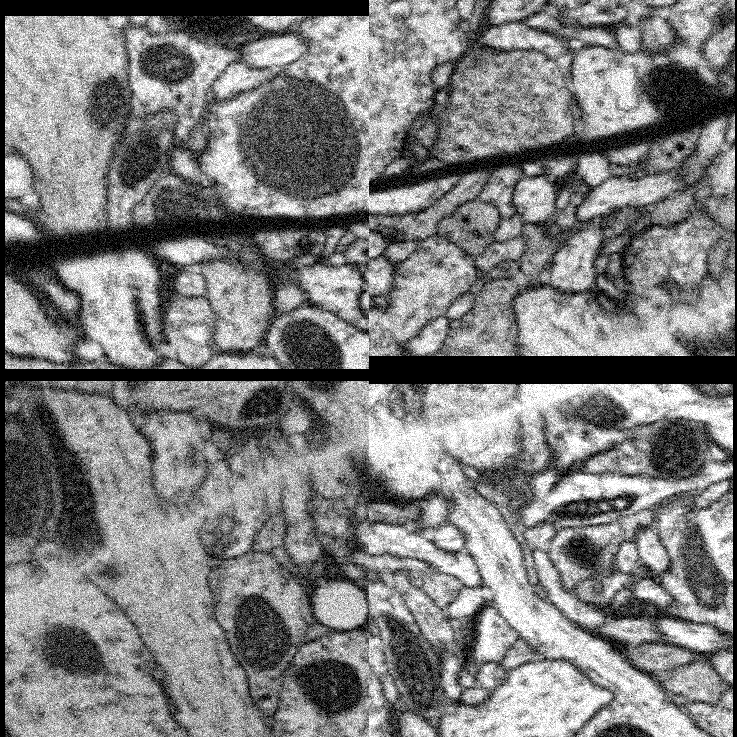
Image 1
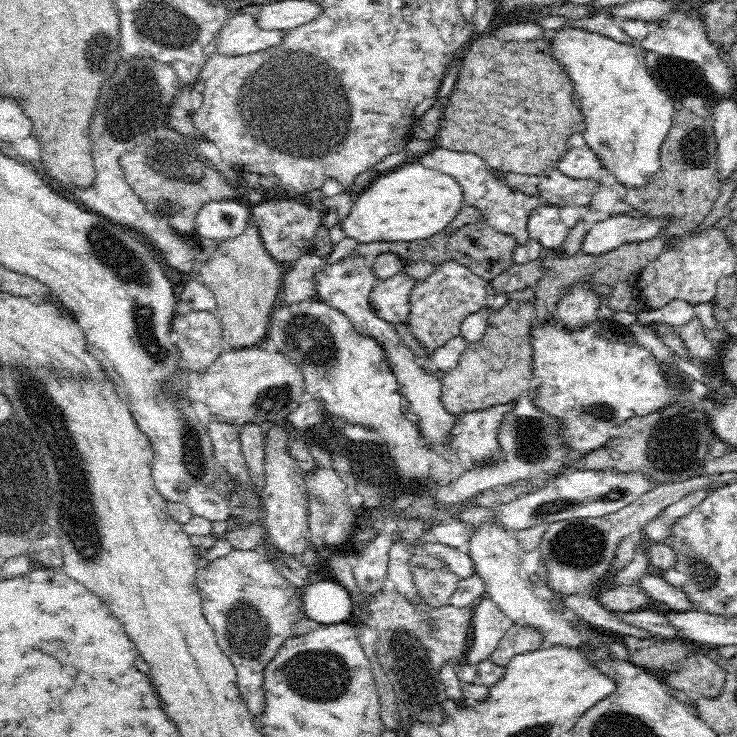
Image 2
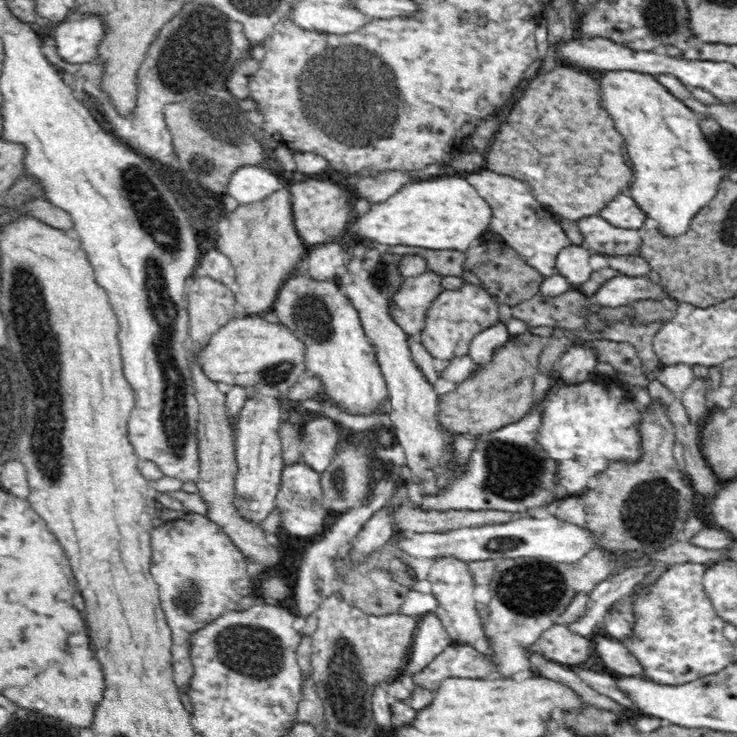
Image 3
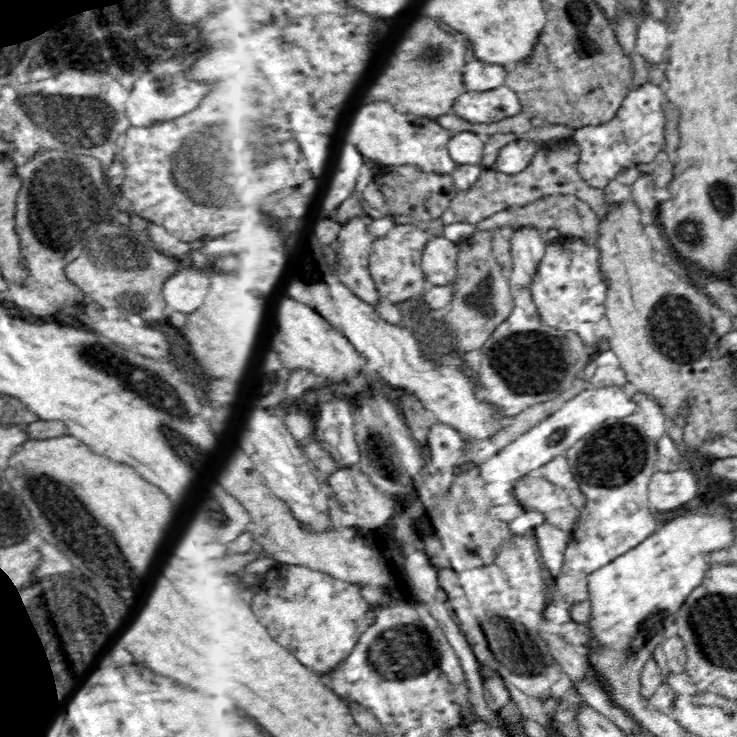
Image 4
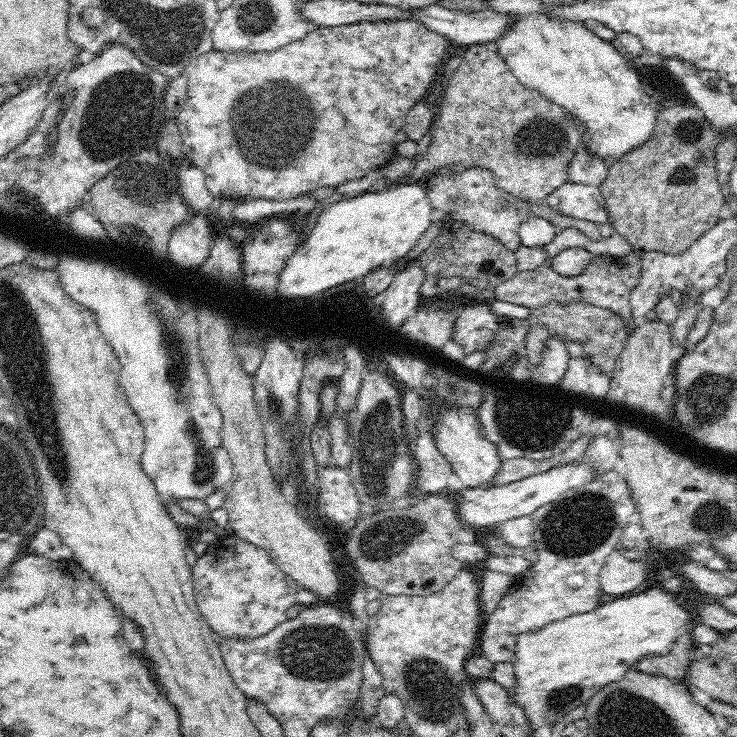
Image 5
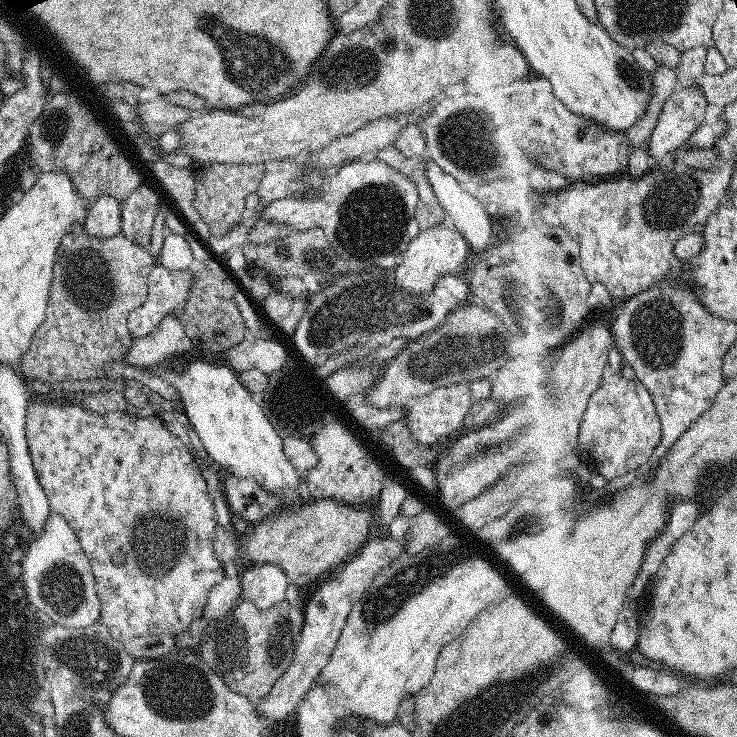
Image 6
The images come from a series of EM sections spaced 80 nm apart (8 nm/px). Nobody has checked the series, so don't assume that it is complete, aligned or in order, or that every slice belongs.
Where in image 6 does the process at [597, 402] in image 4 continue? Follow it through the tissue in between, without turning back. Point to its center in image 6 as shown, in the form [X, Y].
[469, 215]

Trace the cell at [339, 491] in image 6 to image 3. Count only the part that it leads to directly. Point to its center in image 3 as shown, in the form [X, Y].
[337, 351]

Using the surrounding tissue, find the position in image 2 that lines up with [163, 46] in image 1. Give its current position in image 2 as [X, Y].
[163, 12]

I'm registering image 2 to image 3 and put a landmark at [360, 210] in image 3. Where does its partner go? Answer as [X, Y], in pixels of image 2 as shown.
[325, 216]

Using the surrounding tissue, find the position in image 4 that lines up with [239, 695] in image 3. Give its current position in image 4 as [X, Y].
[421, 700]

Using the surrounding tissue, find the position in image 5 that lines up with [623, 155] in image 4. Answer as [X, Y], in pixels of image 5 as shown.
[677, 295]

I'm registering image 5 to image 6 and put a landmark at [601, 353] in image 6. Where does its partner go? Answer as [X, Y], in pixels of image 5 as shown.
[314, 591]

